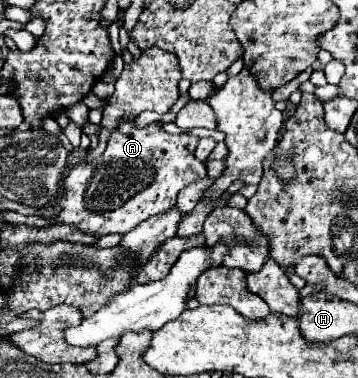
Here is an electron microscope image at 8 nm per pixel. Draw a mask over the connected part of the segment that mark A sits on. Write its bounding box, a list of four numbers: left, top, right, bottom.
[53,120,207,236]

